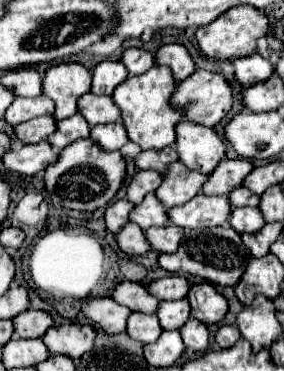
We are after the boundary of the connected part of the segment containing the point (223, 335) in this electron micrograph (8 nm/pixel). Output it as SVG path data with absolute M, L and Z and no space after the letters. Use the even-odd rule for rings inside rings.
M229 325L219 327L219 329L217 329L217 333L215 333L215 341L217 341L217 345L219 345L219 347L231 347L239 337L241 337L239 329L229 327Z

